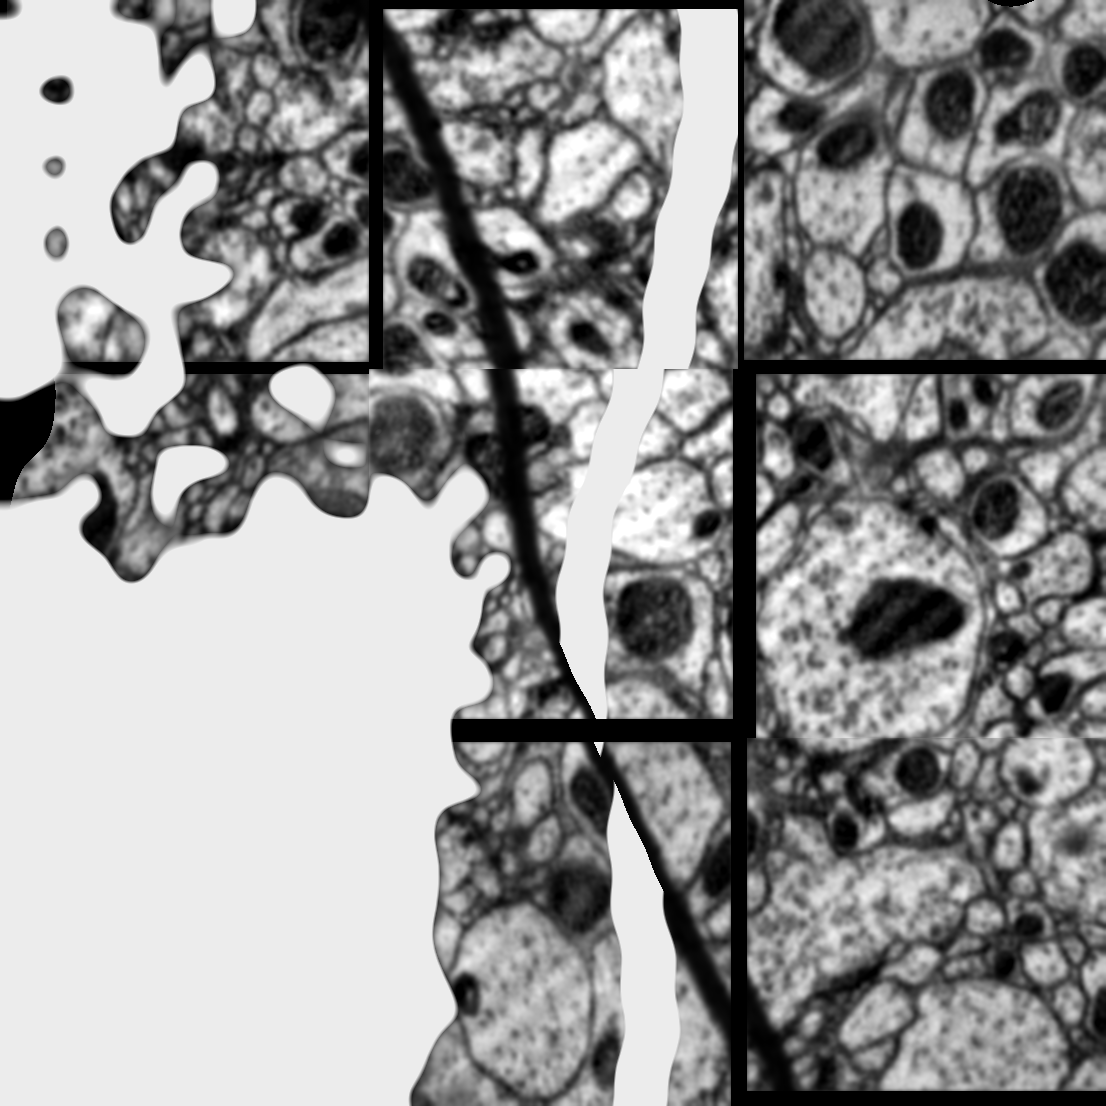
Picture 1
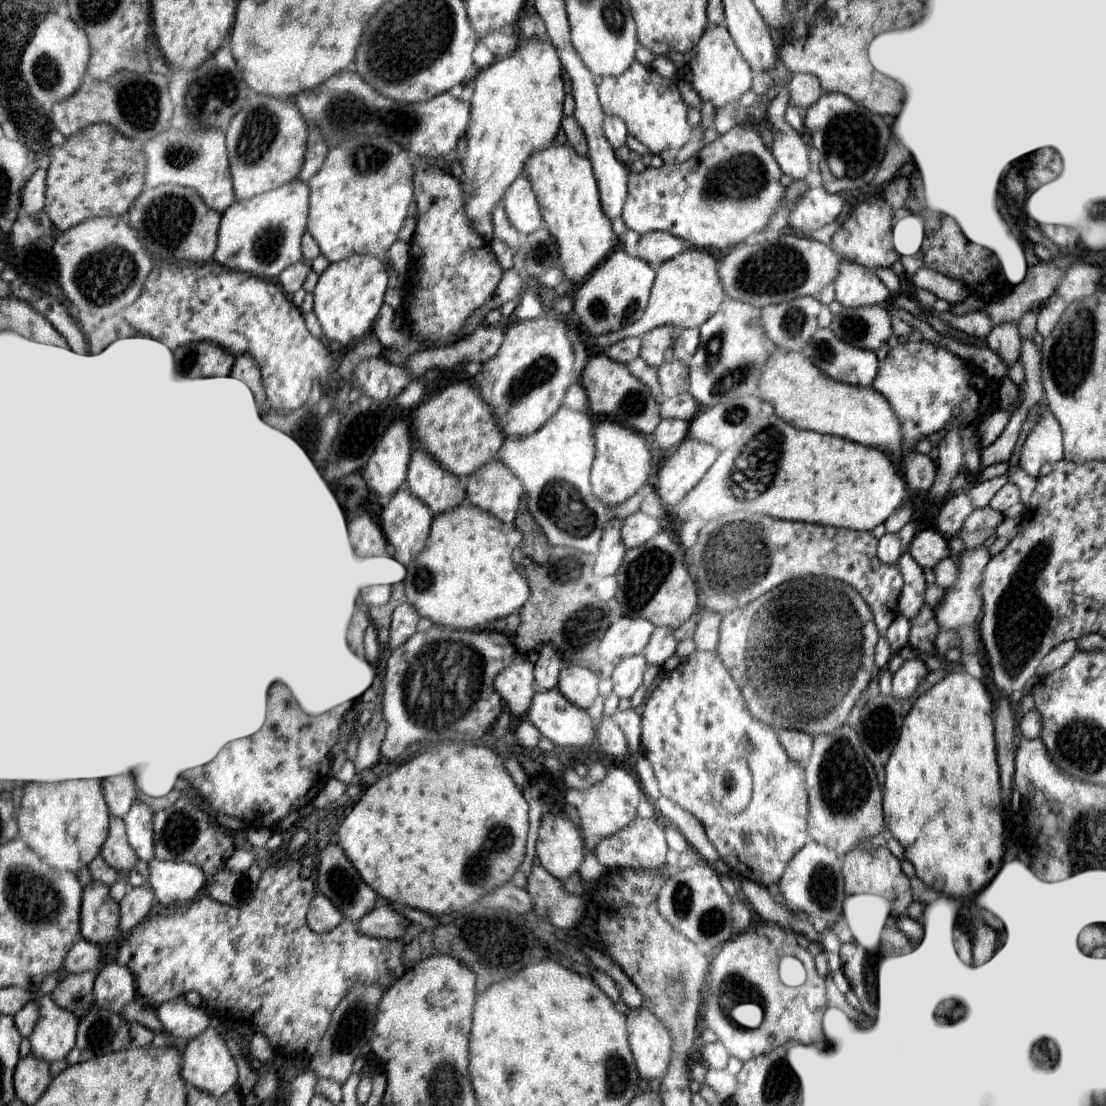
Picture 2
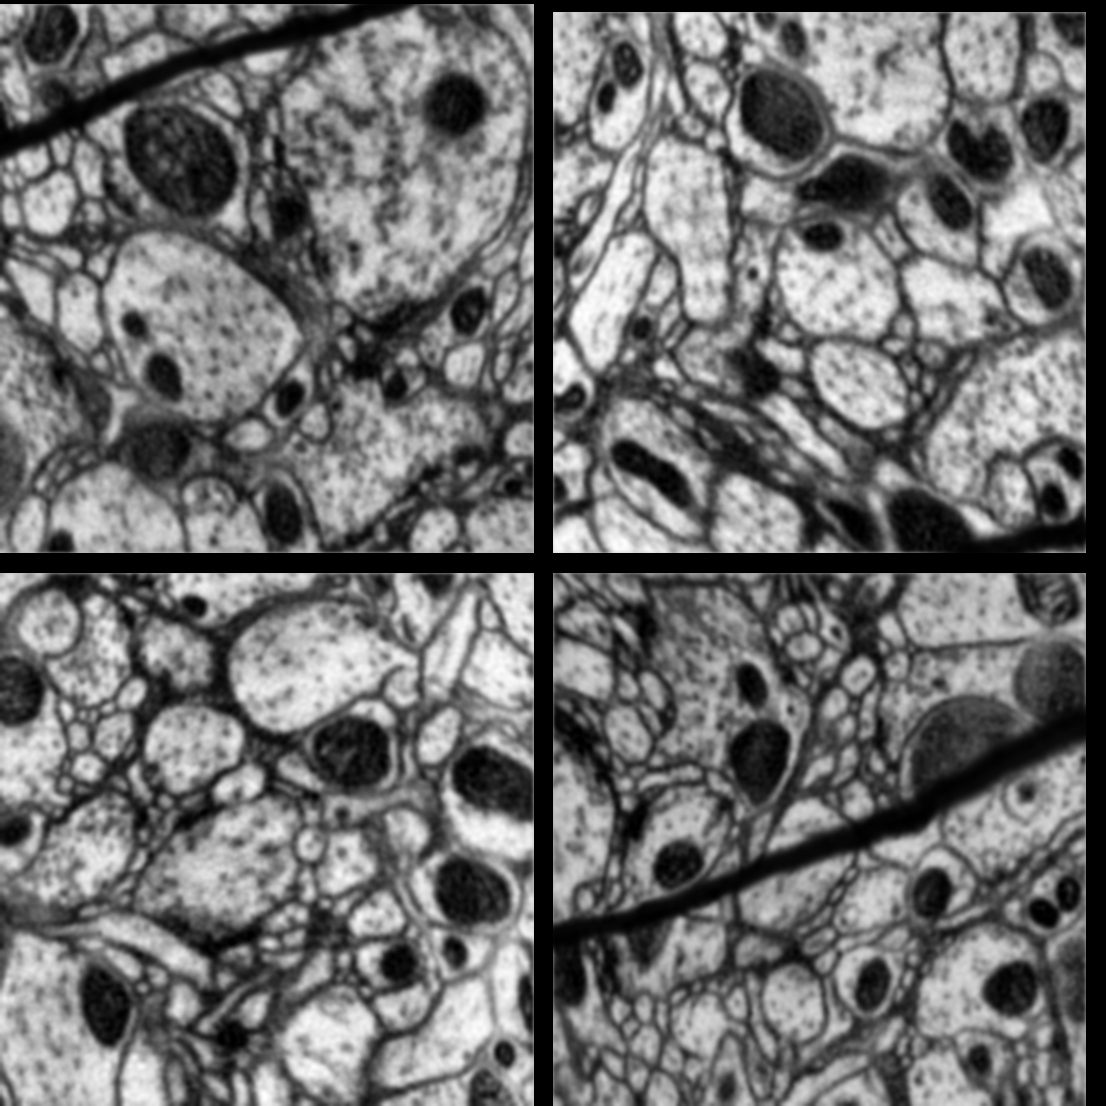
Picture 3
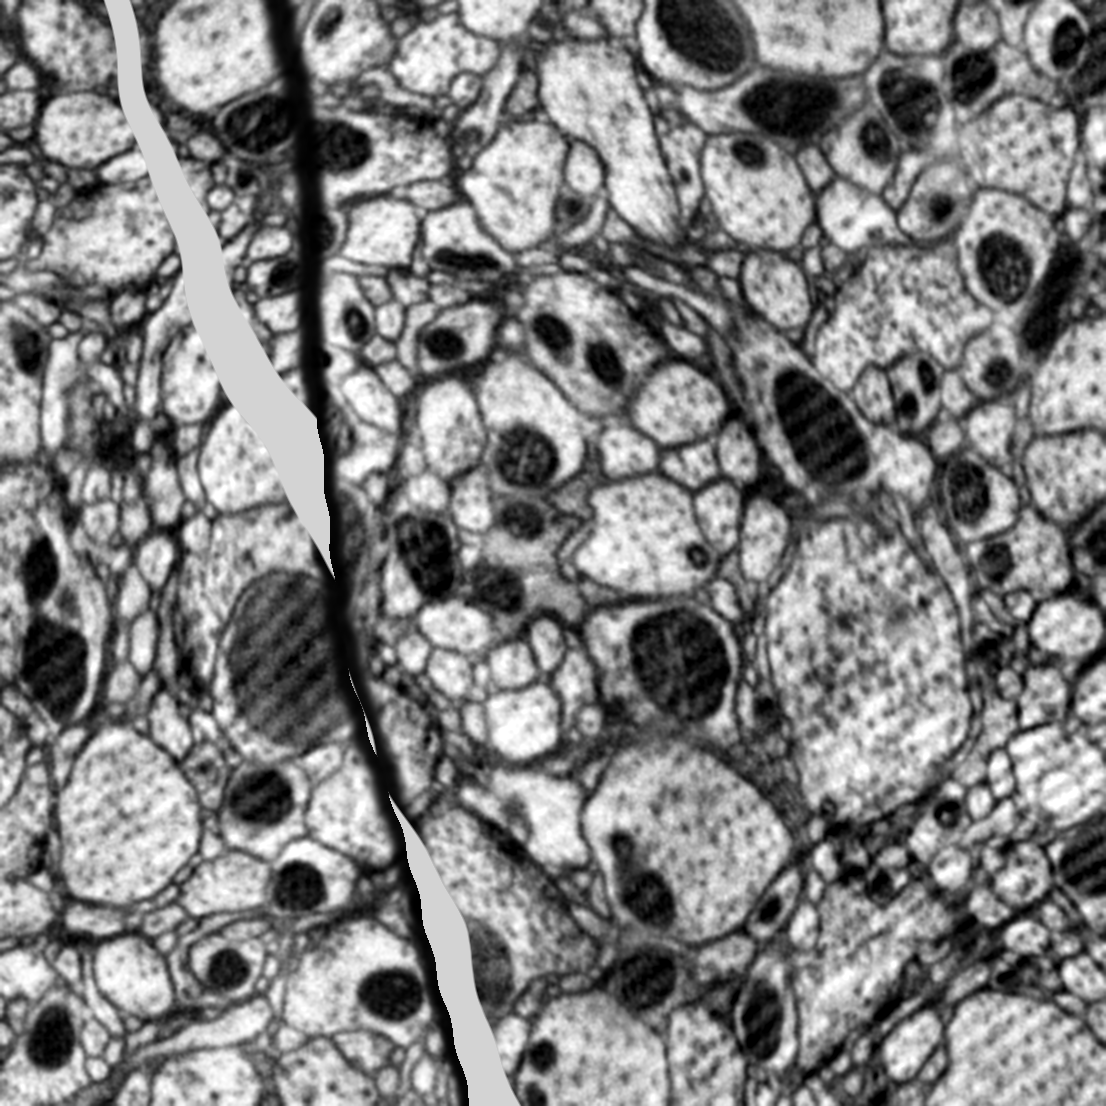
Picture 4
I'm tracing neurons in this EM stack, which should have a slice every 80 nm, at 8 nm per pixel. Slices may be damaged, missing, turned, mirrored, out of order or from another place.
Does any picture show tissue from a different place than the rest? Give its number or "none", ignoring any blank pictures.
none

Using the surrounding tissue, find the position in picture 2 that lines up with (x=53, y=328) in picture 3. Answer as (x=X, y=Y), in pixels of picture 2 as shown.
(x=590, y=849)

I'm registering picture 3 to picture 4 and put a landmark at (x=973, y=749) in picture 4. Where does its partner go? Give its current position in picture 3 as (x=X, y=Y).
(x=505, y=239)

